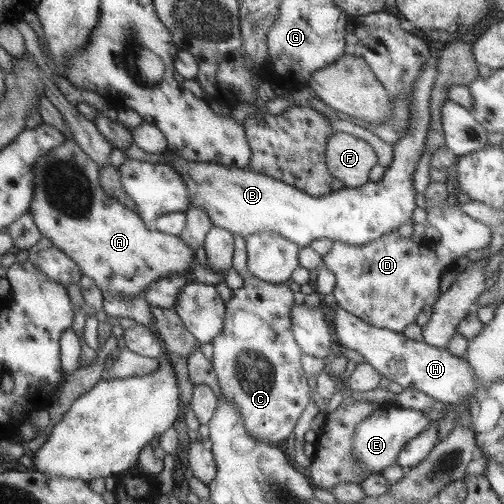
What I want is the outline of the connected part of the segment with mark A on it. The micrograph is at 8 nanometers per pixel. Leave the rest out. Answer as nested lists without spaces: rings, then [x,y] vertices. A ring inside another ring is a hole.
[[[69,139],[33,162],[33,197],[29,211],[42,235],[67,254],[79,266],[81,274],[92,278],[102,292],[112,291],[122,298],[136,296],[144,292],[151,282],[175,274],[182,275],[187,282],[191,282],[191,268],[196,259],[193,250],[180,236],[164,234],[157,228],[150,230],[138,212],[106,194],[99,181],[99,172],[100,166]]]

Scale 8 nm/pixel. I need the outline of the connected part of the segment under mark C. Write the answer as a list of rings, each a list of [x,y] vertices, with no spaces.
[[[236,237],[232,265],[244,279],[244,284],[241,288],[234,289],[232,297],[225,302],[225,321],[220,334],[213,338],[211,361],[222,393],[241,410],[248,434],[258,440],[277,444],[293,435],[296,421],[311,404],[312,392],[301,363],[304,352],[296,342],[290,318],[295,305],[290,281],[271,283],[256,278],[247,266],[247,255],[246,239]]]

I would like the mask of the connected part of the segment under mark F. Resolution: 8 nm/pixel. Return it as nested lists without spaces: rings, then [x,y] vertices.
[[[347,132],[332,133],[328,139],[325,153],[328,170],[332,173],[334,179],[341,180],[346,187],[356,188],[366,184],[369,181],[369,170],[372,170],[372,167],[379,166],[373,146],[362,138]]]

